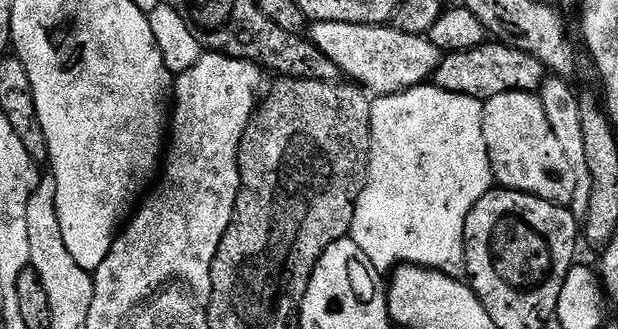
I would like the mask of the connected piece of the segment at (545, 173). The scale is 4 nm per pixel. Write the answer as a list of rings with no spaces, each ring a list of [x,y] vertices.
[[[527,91],[502,93],[484,103],[482,133],[486,137],[486,149],[492,166],[492,178],[501,188],[521,191],[534,197],[542,197],[551,203],[568,205],[574,192],[574,172],[562,149],[561,142],[554,135],[554,129],[547,120],[546,109],[539,94]]]

